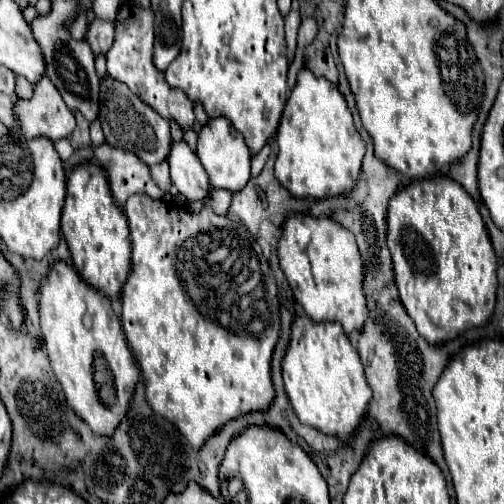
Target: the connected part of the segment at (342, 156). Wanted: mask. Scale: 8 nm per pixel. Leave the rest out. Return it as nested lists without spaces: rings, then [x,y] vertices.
[[[308,68],[298,72],[296,86],[280,118],[276,142],[276,178],[296,198],[330,198],[348,192],[358,180],[360,164],[366,152],[366,144],[354,126],[344,94],[338,86],[322,76],[318,78]]]

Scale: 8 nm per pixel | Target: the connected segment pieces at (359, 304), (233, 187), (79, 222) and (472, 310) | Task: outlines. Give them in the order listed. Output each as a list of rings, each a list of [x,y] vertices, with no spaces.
[[[288,214],[282,224],[282,236],[278,240],[278,260],[296,302],[314,322],[340,322],[348,334],[352,330],[362,328],[366,320],[366,300],[362,294],[364,266],[356,240],[346,228],[342,228],[330,218],[314,218],[310,214]]]
[[[210,118],[200,134],[198,134],[198,158],[204,166],[204,170],[208,172],[210,184],[214,188],[222,188],[228,192],[240,192],[248,180],[250,180],[250,150],[246,148],[246,142],[242,140],[240,132],[232,130],[230,120],[226,118]]]
[[[86,162],[76,166],[70,174],[68,196],[62,210],[62,234],[68,242],[72,264],[78,274],[106,296],[118,296],[130,272],[132,242],[128,220],[124,212],[116,206],[116,200],[110,190],[108,170],[100,164]]]
[[[434,176],[434,178],[424,178],[418,182],[408,184],[406,188],[398,190],[388,204],[388,248],[392,252],[392,264],[394,264],[394,274],[396,274],[396,286],[400,292],[400,300],[406,308],[406,312],[410,314],[410,318],[414,320],[420,336],[430,342],[430,344],[442,344],[446,340],[456,338],[460,332],[468,330],[468,328],[476,328],[486,324],[486,320],[490,318],[490,314],[494,312],[494,304],[496,304],[496,256],[492,250],[492,244],[488,240],[488,230],[482,222],[482,216],[478,214],[478,208],[474,204],[474,200],[470,198],[470,194],[452,178],[448,176]]]

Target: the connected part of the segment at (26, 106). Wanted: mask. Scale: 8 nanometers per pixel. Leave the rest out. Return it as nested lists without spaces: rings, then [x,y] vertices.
[[[42,76],[36,84],[34,98],[16,102],[14,118],[22,136],[46,136],[52,142],[58,138],[68,138],[76,128],[74,112],[66,108],[60,92],[46,76]]]

